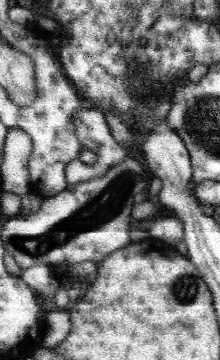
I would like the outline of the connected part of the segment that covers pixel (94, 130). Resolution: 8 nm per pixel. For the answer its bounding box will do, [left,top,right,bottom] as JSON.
[67,106,127,189]

